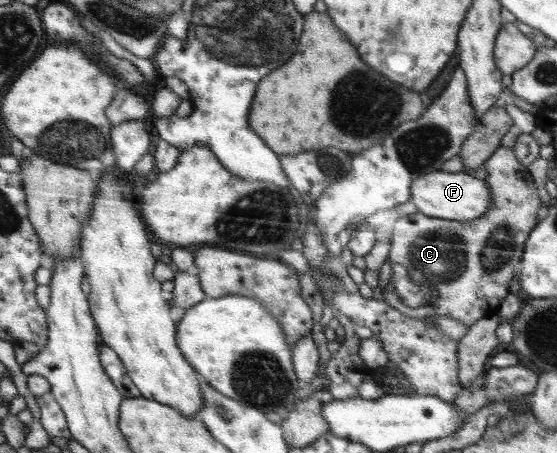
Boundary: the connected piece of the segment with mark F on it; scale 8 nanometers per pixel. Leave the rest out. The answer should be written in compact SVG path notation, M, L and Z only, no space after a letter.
M464 170L460 172L434 171L418 177L413 181L411 198L409 200L425 215L452 221L470 221L485 216L493 198L489 186L482 179L468 175Z

